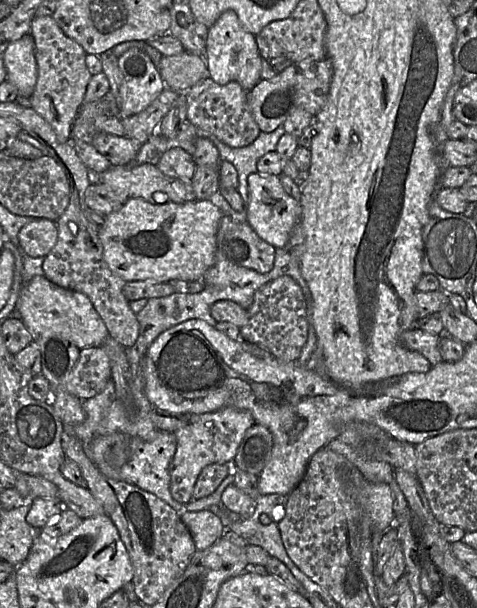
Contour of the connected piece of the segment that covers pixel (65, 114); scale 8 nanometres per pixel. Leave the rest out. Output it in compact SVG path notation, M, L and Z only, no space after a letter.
M34 16L30 34L35 41L37 85L29 106L51 125L59 142L70 142L73 122L92 77L86 66L87 53L60 29L51 16Z

